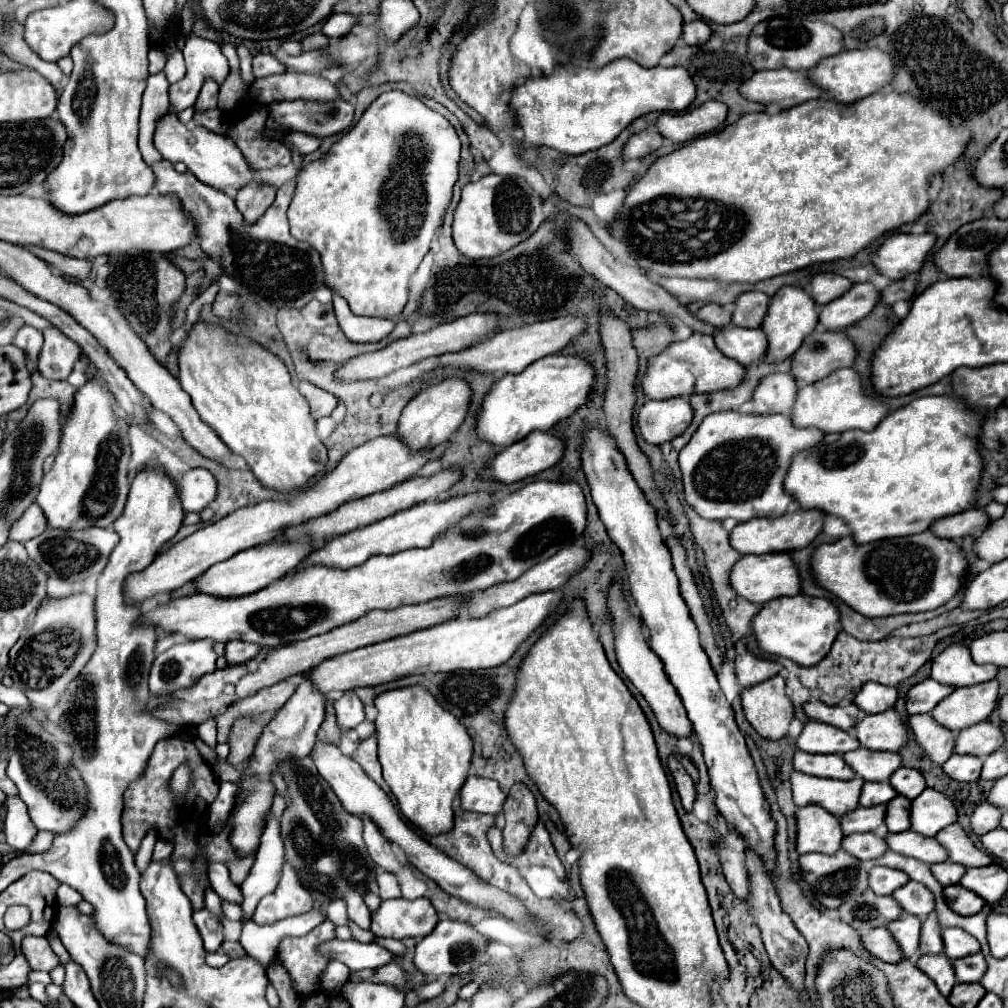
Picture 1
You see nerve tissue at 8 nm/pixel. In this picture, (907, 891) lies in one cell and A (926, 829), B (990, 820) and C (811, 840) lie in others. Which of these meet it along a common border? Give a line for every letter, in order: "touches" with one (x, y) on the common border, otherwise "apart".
A: apart
B: apart
C: apart

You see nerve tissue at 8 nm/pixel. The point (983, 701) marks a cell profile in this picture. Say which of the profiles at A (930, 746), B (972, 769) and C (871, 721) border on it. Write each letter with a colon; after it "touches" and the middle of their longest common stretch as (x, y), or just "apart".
A: touches (941, 724)
B: apart
C: apart

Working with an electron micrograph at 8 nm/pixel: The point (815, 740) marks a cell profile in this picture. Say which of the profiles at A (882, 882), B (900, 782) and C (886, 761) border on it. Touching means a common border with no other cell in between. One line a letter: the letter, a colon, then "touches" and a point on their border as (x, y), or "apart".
A: apart
B: apart
C: touches (852, 750)

